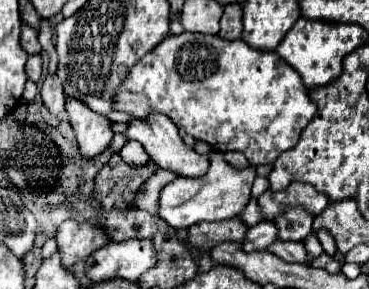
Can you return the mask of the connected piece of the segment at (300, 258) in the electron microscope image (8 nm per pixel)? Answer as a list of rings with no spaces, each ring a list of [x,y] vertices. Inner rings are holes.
[[[274,240],[274,244],[270,244],[266,250],[276,254],[278,258],[282,258],[286,262],[306,262],[306,252],[304,252],[304,244],[302,242],[296,244],[296,242]]]

